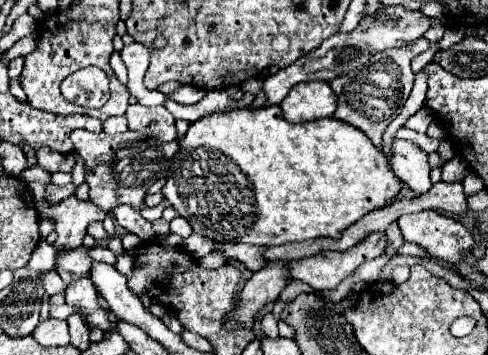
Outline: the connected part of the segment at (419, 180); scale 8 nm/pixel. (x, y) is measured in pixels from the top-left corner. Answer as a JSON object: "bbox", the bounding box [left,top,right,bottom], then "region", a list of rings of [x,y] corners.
{"bbox":[389,139,431,191],"region":[[[393,139],[389,163],[393,173],[413,191],[427,191],[431,187],[427,153],[423,153],[417,145],[403,139]]]}

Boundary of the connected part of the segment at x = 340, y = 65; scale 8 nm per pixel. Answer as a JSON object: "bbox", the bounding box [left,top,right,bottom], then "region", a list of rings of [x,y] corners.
{"bbox":[263,7,431,105],"region":[[[383,7],[383,11],[379,11],[379,15],[375,13],[373,17],[367,19],[367,25],[359,25],[351,33],[335,33],[333,37],[325,39],[321,43],[321,47],[317,47],[315,51],[303,55],[293,65],[279,69],[275,75],[269,75],[263,83],[263,93],[267,97],[265,105],[279,105],[283,101],[283,97],[289,93],[289,89],[297,83],[315,81],[315,79],[331,81],[359,65],[365,65],[375,53],[379,53],[383,49],[405,47],[411,41],[419,39],[429,27],[431,27],[431,19],[425,17],[421,11],[407,11],[403,7]]]}

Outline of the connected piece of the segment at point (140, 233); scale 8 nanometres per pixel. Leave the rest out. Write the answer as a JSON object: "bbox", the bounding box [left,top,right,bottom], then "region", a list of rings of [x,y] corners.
{"bbox":[113,205,155,243],"region":[[[119,205],[119,207],[115,207],[113,215],[115,215],[115,221],[117,221],[119,227],[123,227],[125,231],[137,235],[143,243],[153,241],[155,231],[153,231],[151,223],[149,223],[147,219],[143,219],[133,207],[129,207],[129,205]]]}

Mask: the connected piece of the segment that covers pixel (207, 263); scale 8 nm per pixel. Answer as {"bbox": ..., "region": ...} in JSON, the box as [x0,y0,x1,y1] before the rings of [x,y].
{"bbox":[199,253,225,269],"region":[[[211,253],[211,255],[201,257],[199,263],[201,263],[205,269],[219,269],[221,265],[225,265],[225,257],[223,257],[223,255],[217,255],[217,253]]]}

